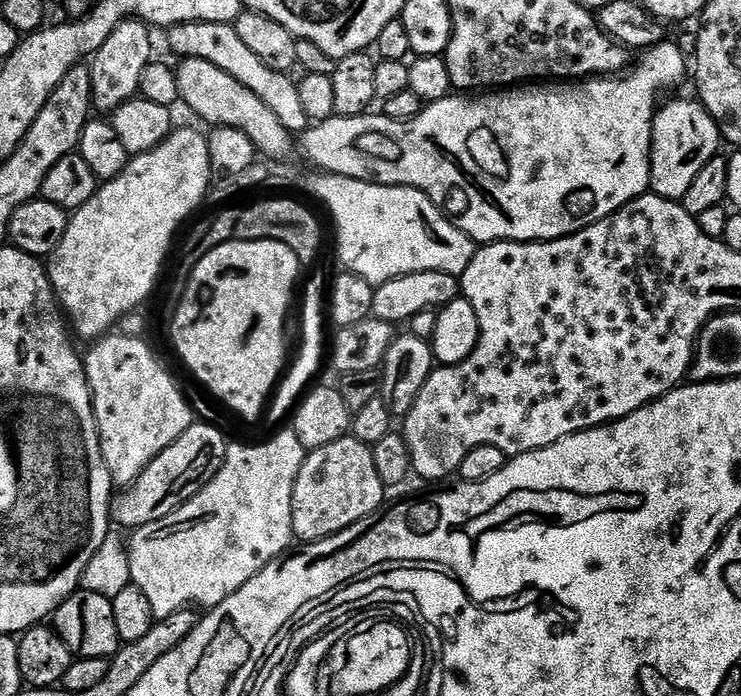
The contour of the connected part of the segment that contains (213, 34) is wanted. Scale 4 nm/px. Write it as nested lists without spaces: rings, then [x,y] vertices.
[[[198,22],[197,24],[177,24],[167,29],[168,44],[177,52],[177,57],[186,60],[205,60],[218,70],[226,70],[230,78],[242,82],[246,90],[254,90],[270,110],[278,116],[278,122],[286,126],[286,130],[293,134],[303,134],[308,131],[310,121],[306,118],[306,110],[302,110],[302,101],[298,95],[298,83],[286,72],[270,70],[262,58],[256,57],[251,50],[238,38],[235,27],[230,24],[215,24],[214,22]]]

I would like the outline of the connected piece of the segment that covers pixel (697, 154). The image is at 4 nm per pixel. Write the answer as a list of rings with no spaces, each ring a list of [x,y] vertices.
[[[676,100],[668,105],[665,103],[652,119],[650,188],[663,200],[683,201],[686,190],[690,190],[690,185],[694,183],[694,178],[702,174],[702,166],[706,166],[706,162],[710,162],[721,151],[719,126],[703,104],[692,100]]]

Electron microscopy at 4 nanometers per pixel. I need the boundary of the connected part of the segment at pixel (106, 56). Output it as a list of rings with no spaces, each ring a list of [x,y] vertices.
[[[124,20],[114,30],[114,34],[110,34],[106,42],[102,42],[95,56],[91,57],[92,107],[97,113],[114,113],[126,102],[137,99],[142,82],[142,70],[146,70],[146,66],[153,59],[151,34],[153,35],[149,25],[144,21]]]

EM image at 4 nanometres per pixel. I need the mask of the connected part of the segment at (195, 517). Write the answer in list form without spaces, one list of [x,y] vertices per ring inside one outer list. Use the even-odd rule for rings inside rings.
[[[291,430],[278,433],[265,444],[229,443],[222,470],[214,474],[212,481],[201,492],[194,494],[190,502],[186,502],[169,516],[143,524],[131,533],[132,540],[127,541],[127,546],[132,584],[142,590],[142,594],[146,594],[157,621],[163,622],[174,613],[193,606],[200,610],[215,608],[226,602],[230,594],[246,586],[246,582],[257,576],[268,563],[281,559],[293,547],[294,482],[298,482],[305,455],[302,442],[298,442],[296,433]]]

